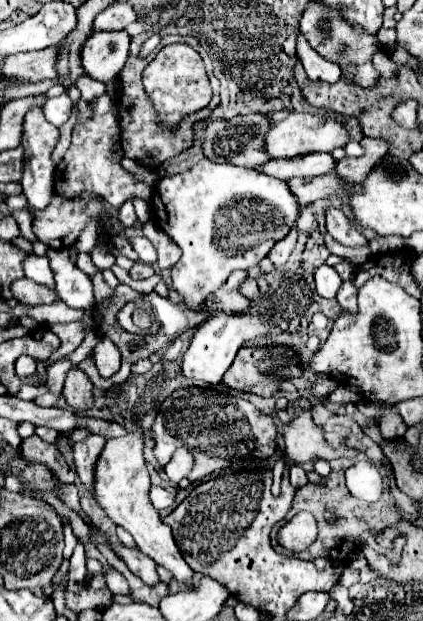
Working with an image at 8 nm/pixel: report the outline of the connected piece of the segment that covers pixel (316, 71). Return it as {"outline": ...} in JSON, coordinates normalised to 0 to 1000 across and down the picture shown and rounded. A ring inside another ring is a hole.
{"outline":[[[704,53],[704,92],[714,95],[714,105],[723,111],[728,127],[738,130],[771,130],[771,134],[794,134],[804,127],[804,111],[771,98],[761,89],[742,85],[742,79],[733,79],[728,66],[719,60],[709,60],[714,53]]]}

